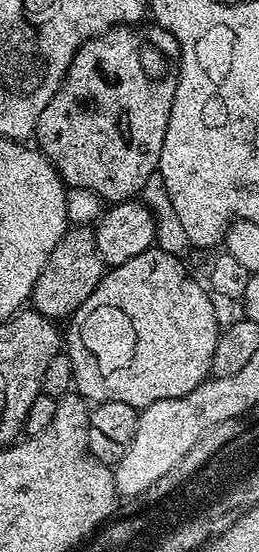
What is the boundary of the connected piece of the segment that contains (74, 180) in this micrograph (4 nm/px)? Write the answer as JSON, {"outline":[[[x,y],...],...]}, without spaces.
{"outline":[[[121,24],[119,26],[111,26],[106,32],[102,32],[96,38],[91,38],[90,40],[86,40],[80,47],[78,48],[78,52],[74,56],[74,60],[70,64],[70,68],[68,69],[68,75],[65,76],[63,84],[58,88],[58,92],[54,92],[54,100],[50,100],[50,104],[46,104],[46,108],[42,108],[42,116],[38,116],[38,124],[36,125],[36,132],[34,135],[35,145],[38,147],[41,154],[45,154],[47,156],[49,162],[55,166],[57,172],[60,173],[61,178],[64,179],[65,183],[69,187],[76,187],[78,189],[89,189],[90,192],[94,192],[97,194],[100,199],[102,199],[105,203],[115,204],[117,202],[126,202],[132,199],[135,199],[137,195],[143,191],[144,186],[148,181],[152,178],[153,175],[157,173],[160,169],[160,153],[162,152],[162,140],[166,140],[166,124],[170,124],[170,108],[174,108],[174,92],[176,91],[176,79],[178,77],[177,67],[174,65],[173,59],[172,62],[167,58],[166,55],[163,54],[162,51],[159,50],[158,47],[155,46],[154,43],[148,42],[148,38],[143,34],[142,31],[136,30],[140,28],[133,28],[128,24]]]}

